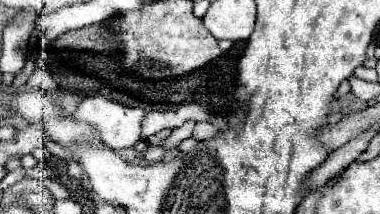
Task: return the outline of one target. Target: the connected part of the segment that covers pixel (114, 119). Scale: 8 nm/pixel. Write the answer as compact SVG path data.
M102 95L86 97L80 105L88 109L88 123L98 129L100 141L110 149L126 149L140 141L140 123L144 109L126 107L116 101L108 101Z

